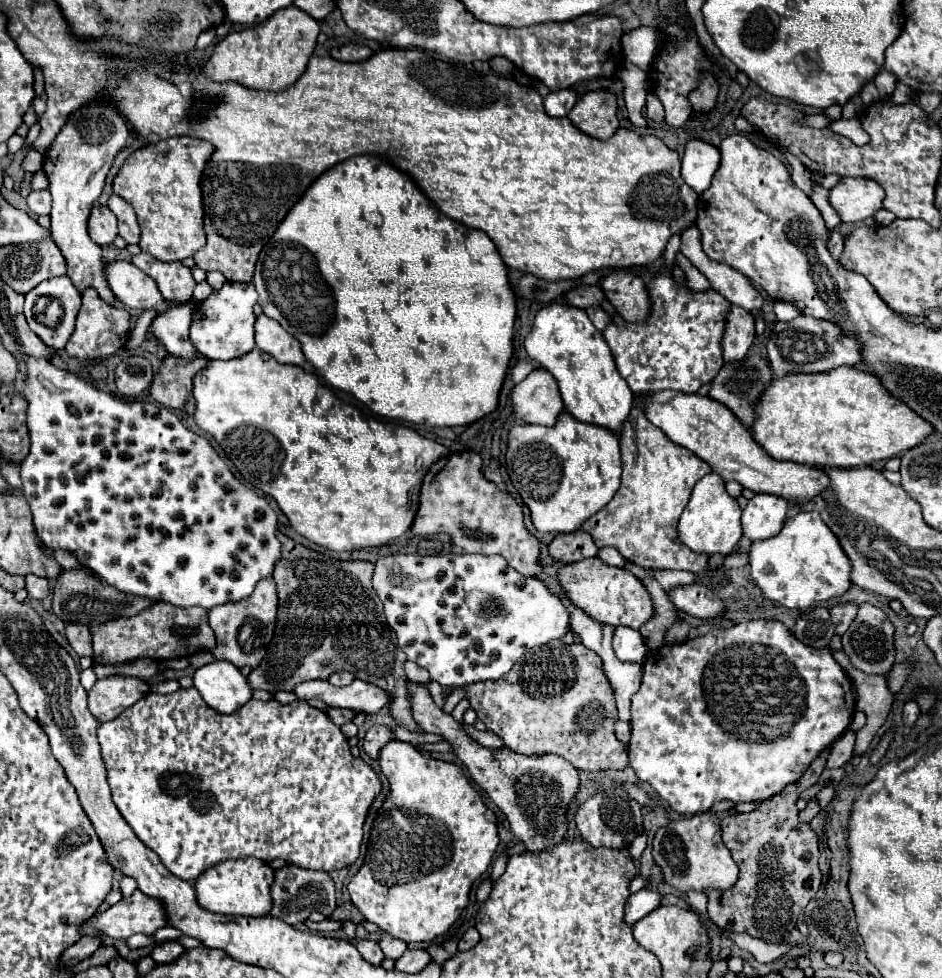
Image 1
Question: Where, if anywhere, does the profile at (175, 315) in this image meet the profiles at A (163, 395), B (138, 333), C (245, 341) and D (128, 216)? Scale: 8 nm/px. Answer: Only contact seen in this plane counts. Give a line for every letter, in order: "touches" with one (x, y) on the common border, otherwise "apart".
A: touches (181, 356)
B: touches (151, 321)
C: touches (189, 339)
D: apart

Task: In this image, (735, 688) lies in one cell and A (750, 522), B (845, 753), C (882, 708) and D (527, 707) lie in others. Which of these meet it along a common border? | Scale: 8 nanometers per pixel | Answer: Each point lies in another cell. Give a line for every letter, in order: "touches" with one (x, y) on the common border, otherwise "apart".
A: apart
B: touches (838, 738)
C: touches (848, 677)
D: touches (627, 756)

